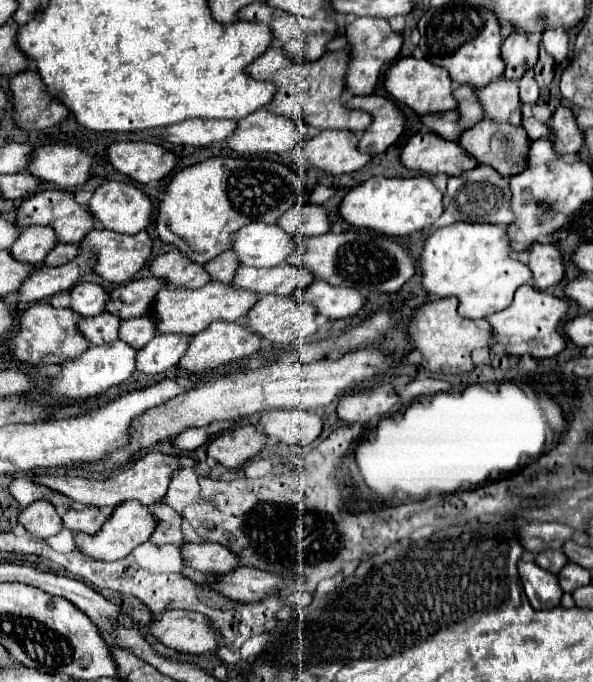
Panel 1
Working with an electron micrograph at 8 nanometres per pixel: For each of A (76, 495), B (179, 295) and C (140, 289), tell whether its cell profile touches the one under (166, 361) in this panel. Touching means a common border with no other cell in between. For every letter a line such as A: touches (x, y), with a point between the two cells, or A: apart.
A: apart
B: touches (176, 332)
C: apart

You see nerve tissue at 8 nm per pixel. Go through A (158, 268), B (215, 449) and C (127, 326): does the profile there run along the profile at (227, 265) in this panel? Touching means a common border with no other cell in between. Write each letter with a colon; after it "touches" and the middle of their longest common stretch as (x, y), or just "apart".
A: touches (207, 271)
B: apart
C: apart

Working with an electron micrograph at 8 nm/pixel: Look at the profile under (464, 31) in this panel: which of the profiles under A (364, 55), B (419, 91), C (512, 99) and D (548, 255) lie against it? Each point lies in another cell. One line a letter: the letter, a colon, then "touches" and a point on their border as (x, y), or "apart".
A: apart
B: touches (443, 68)
C: touches (491, 81)
D: apart

